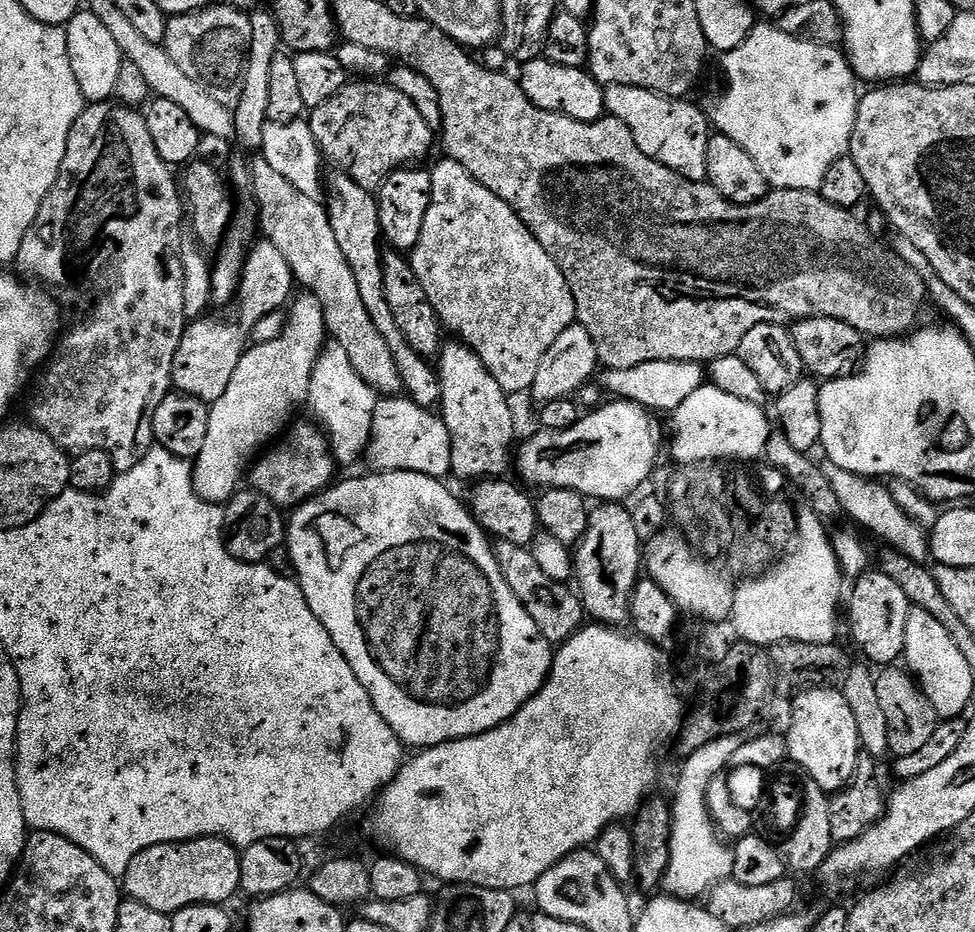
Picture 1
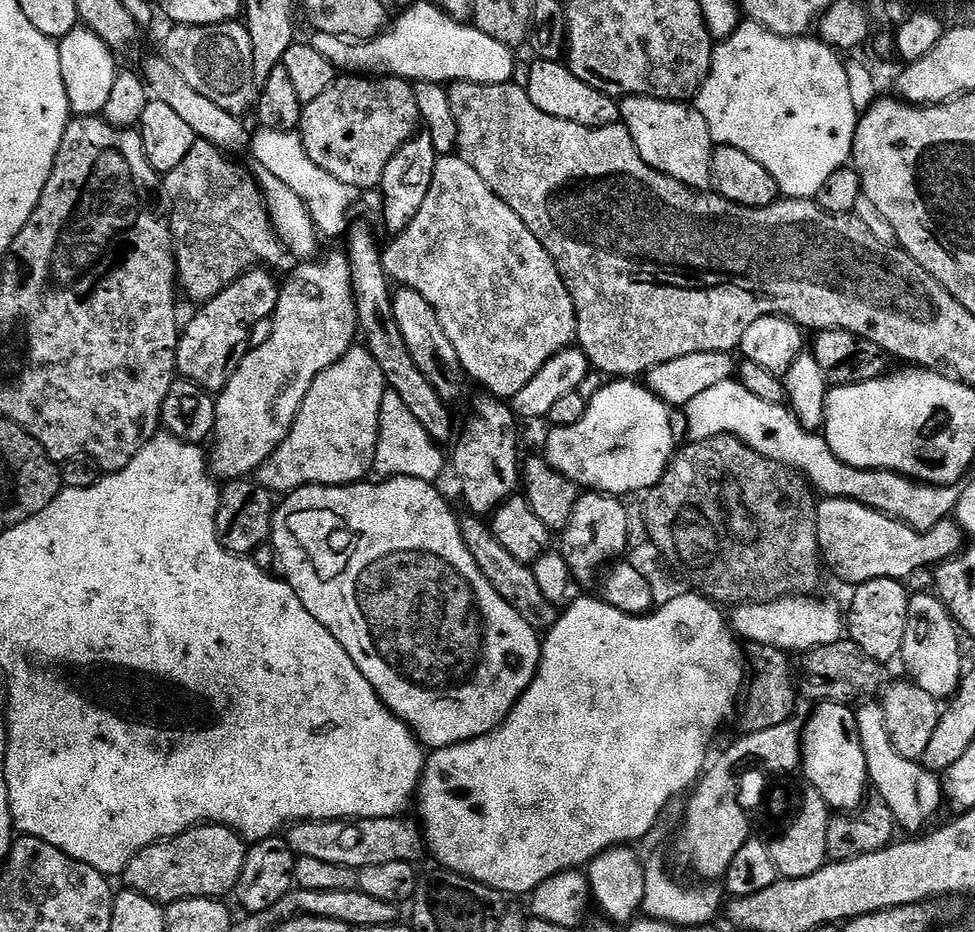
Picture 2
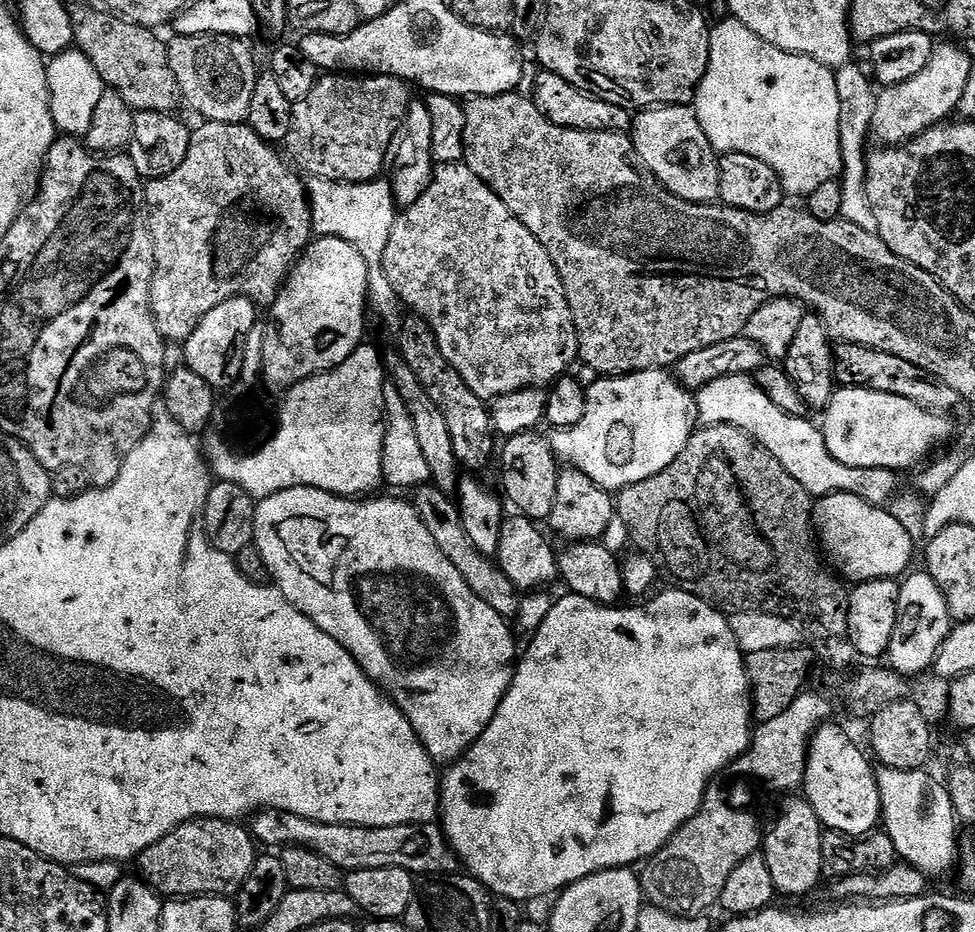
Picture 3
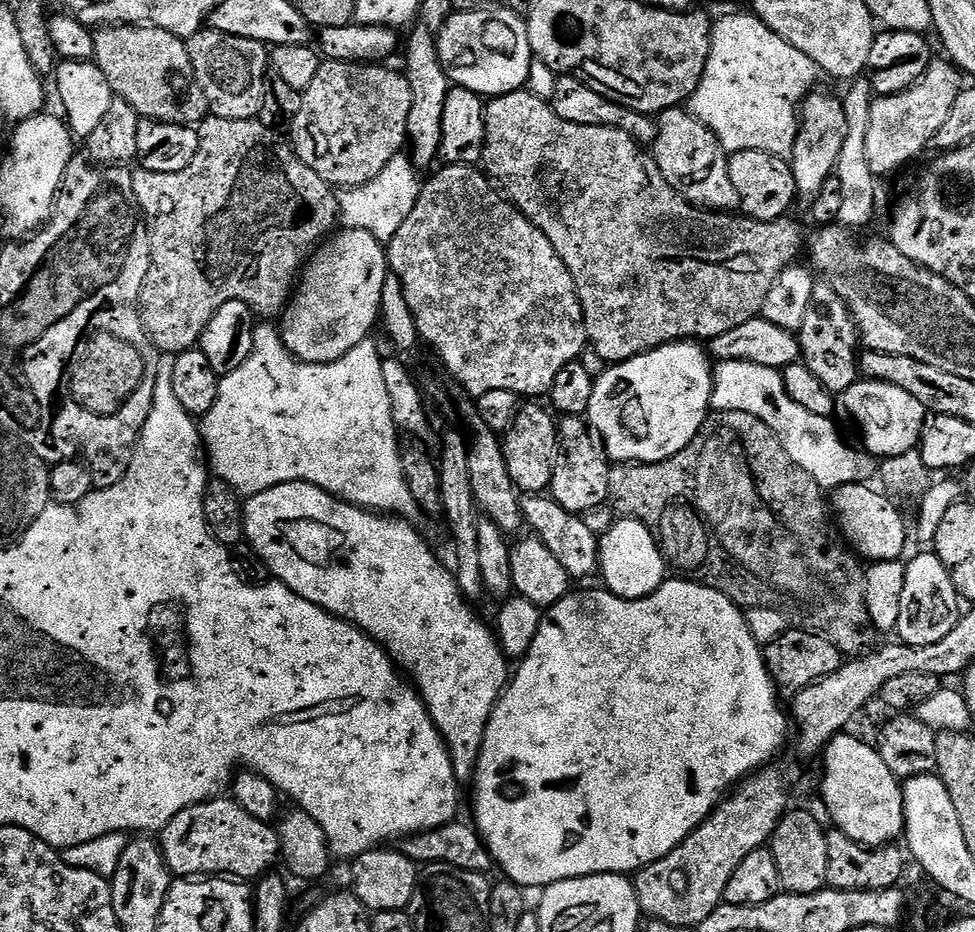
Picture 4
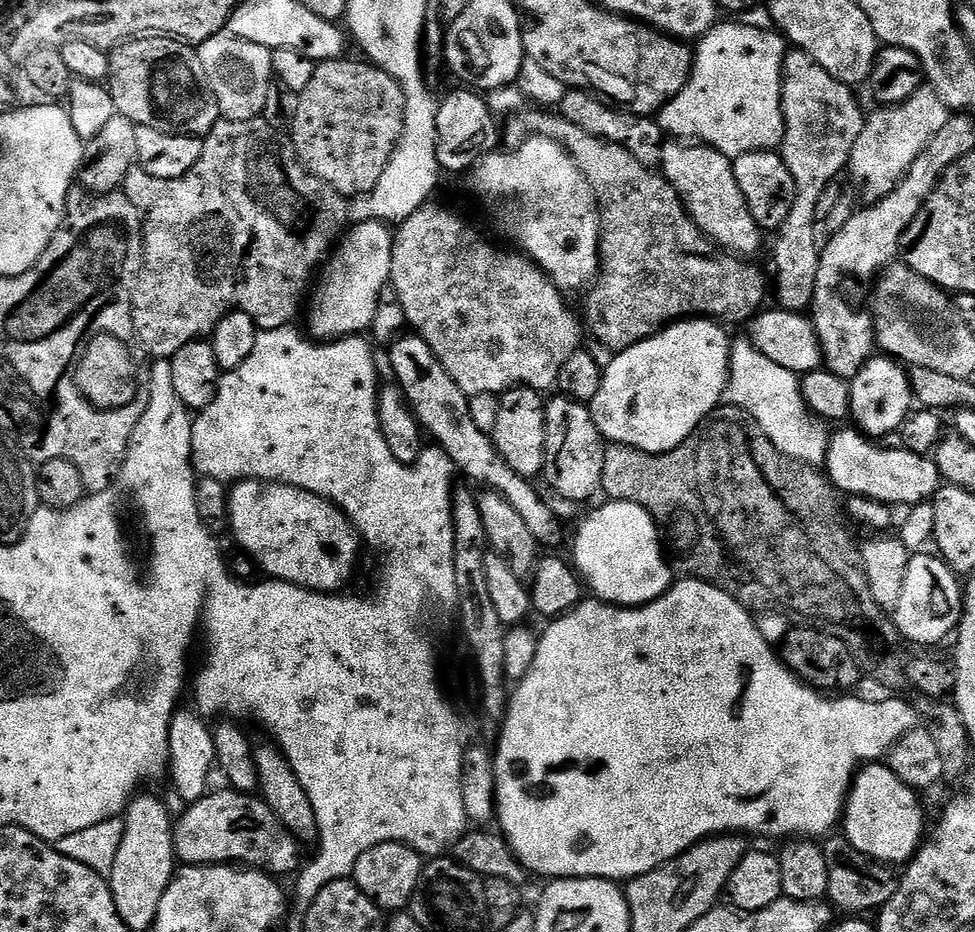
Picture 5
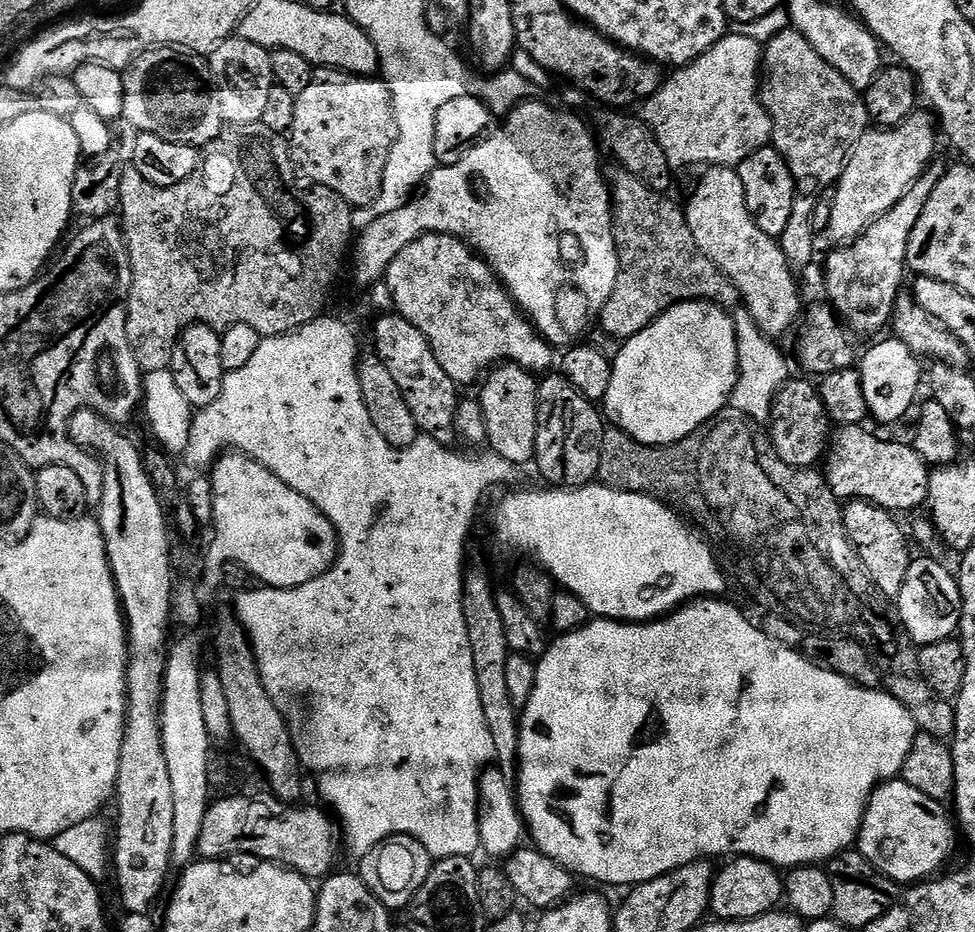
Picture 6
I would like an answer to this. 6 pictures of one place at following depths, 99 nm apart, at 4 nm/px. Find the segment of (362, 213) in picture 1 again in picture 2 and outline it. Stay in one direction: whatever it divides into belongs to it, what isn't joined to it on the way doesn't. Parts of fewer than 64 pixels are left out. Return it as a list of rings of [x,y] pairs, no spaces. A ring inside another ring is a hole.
[[[353,223],[347,229],[347,238],[346,255],[352,267],[352,291],[356,293],[356,316],[363,343],[382,366],[387,387],[396,392],[398,398],[406,402],[406,406],[410,406],[410,414],[414,414],[414,418],[422,422],[432,439],[437,442],[451,441],[452,412],[448,409],[451,408],[449,401],[443,400],[438,390],[434,390],[430,378],[426,378],[426,374],[422,374],[422,370],[414,366],[414,358],[410,356],[410,350],[402,338],[402,330],[398,328],[398,322],[394,318],[393,289],[388,288],[390,278],[384,273],[381,245],[376,245],[376,236],[368,224]]]

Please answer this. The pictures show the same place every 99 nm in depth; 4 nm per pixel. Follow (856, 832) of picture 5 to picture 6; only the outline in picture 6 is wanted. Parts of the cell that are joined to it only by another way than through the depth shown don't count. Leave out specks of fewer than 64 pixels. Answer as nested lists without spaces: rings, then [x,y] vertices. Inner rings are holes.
[[[902,778],[883,781],[875,788],[872,797],[868,800],[868,808],[864,812],[864,822],[860,825],[859,851],[863,852],[867,860],[885,876],[896,881],[897,885],[911,886],[935,877],[945,867],[943,864],[951,858],[952,847],[956,844],[956,832],[958,836],[957,825],[950,812],[950,817],[948,817],[948,812],[944,807],[945,805],[941,801],[922,794],[922,790],[910,786]]]

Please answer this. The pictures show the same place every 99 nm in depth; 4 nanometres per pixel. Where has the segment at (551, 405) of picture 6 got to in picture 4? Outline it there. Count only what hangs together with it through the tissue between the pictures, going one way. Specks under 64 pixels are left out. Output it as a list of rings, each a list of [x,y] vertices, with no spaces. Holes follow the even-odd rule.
[[[563,417],[557,432],[560,442],[557,445],[555,472],[550,489],[552,498],[567,512],[576,515],[603,507],[609,499],[609,474],[612,469],[604,441],[595,436],[583,417]]]

